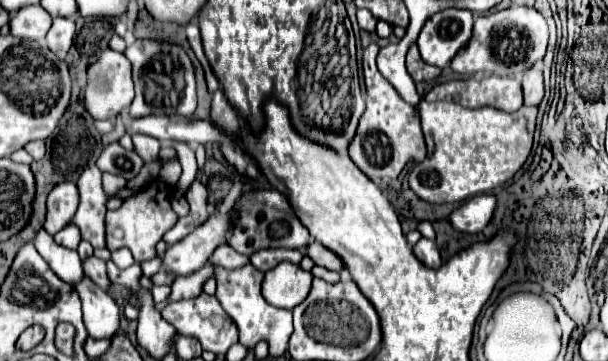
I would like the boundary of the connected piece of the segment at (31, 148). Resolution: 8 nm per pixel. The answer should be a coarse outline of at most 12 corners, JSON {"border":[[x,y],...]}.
{"border":[[42,140],[26,144],[26,150],[34,160],[42,160],[46,146]]}

